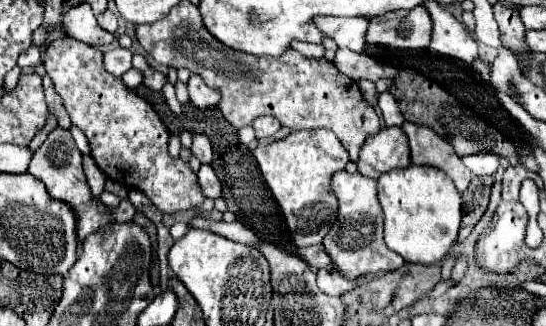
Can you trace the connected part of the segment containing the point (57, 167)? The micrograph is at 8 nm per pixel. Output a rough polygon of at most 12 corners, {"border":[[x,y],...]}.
{"border":[[56,126],[28,172],[72,208],[76,238],[116,222],[92,196],[70,130]]}

